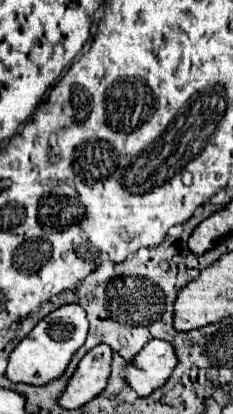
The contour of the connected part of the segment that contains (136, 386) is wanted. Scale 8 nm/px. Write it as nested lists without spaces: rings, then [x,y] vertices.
[[[151,340],[125,368],[125,378],[137,396],[145,398],[169,380],[175,366],[177,354],[173,346],[165,340]]]

